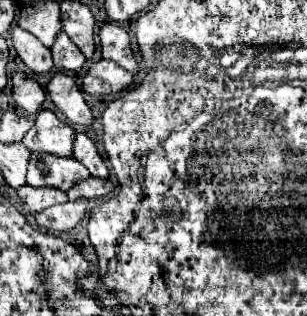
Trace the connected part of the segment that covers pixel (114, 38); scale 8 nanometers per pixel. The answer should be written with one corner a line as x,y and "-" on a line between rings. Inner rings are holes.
102,24
102,28
100,28
100,50
102,50
104,60
112,60
112,62
124,66
126,70
130,70
132,74
140,72
140,66
132,54
130,36
122,26

